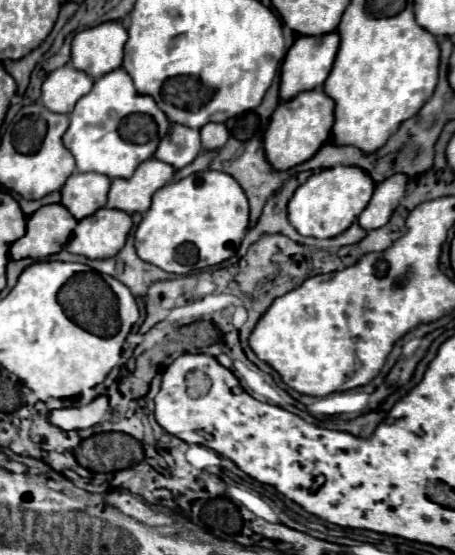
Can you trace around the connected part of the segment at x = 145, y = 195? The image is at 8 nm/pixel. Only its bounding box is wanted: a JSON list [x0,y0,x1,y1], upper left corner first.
[106,157,174,213]

